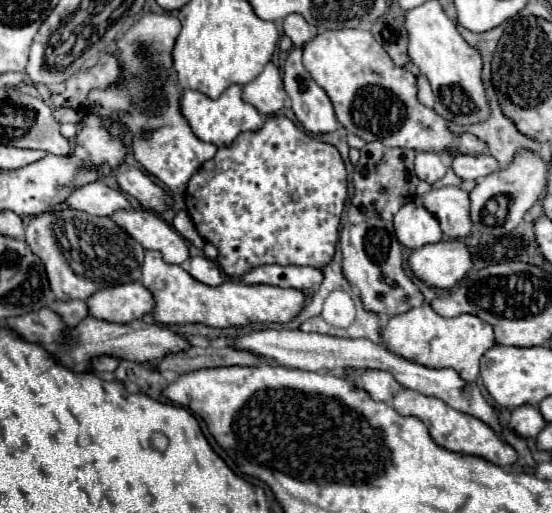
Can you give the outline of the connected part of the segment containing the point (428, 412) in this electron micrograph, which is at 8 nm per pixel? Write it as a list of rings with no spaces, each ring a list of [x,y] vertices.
[[[400,388],[396,392],[396,396],[392,398],[392,408],[400,416],[414,416],[414,418],[422,420],[426,424],[430,436],[436,440],[436,444],[444,446],[446,450],[480,456],[480,458],[486,458],[488,462],[498,464],[498,466],[510,466],[516,460],[514,448],[508,446],[488,424],[480,422],[478,418],[472,418],[468,414],[462,414],[462,412],[450,408],[448,404],[440,402],[438,398],[428,398],[428,396],[420,394],[420,392],[414,392],[414,390],[408,390],[408,388]]]

